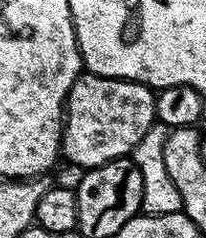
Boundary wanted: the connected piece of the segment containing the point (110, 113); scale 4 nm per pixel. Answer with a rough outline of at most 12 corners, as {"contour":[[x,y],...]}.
{"contour":[[84,71],[67,92],[62,155],[79,170],[130,157],[156,93]]}

